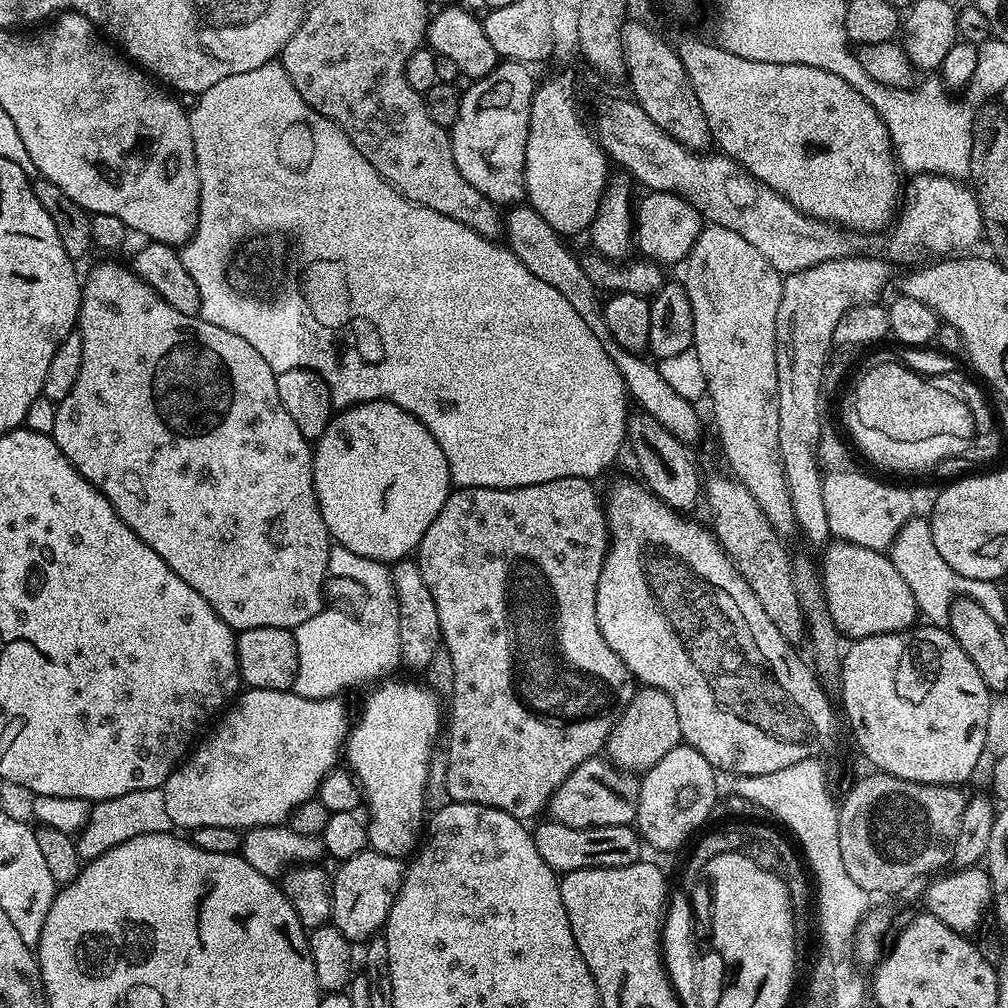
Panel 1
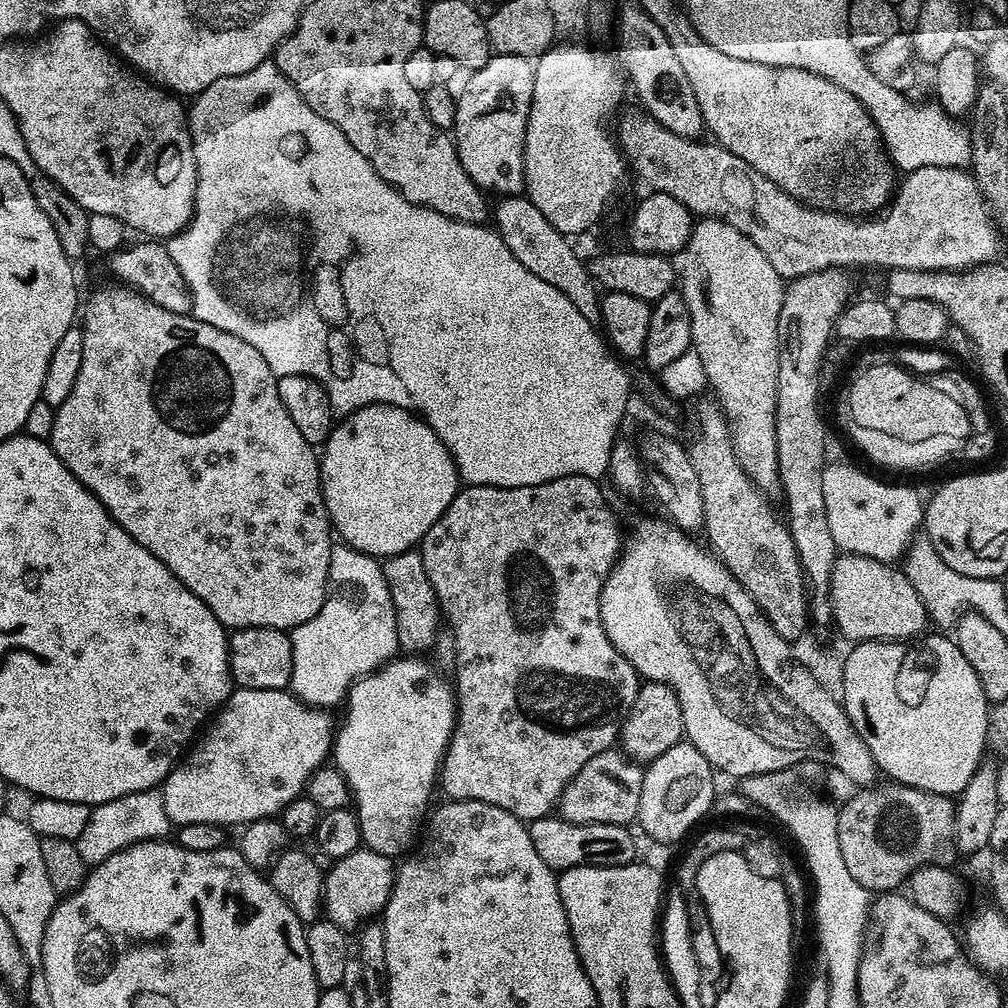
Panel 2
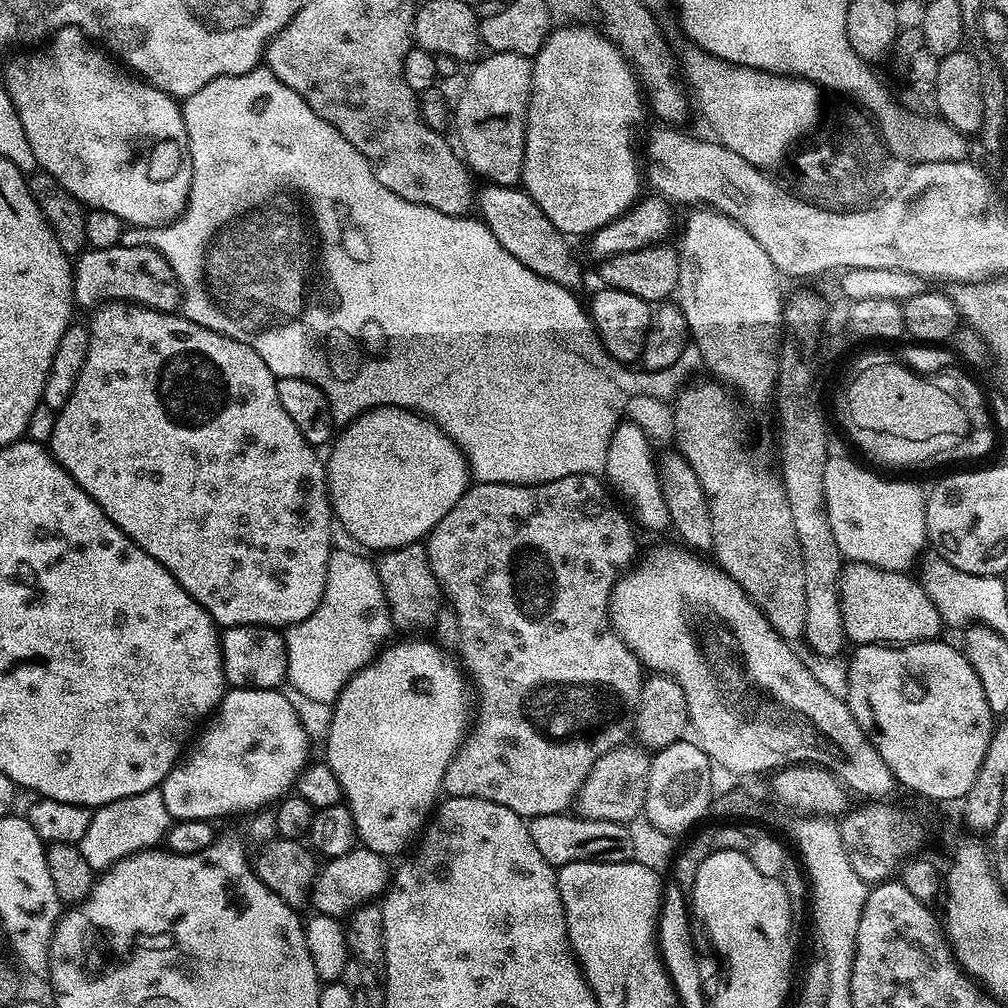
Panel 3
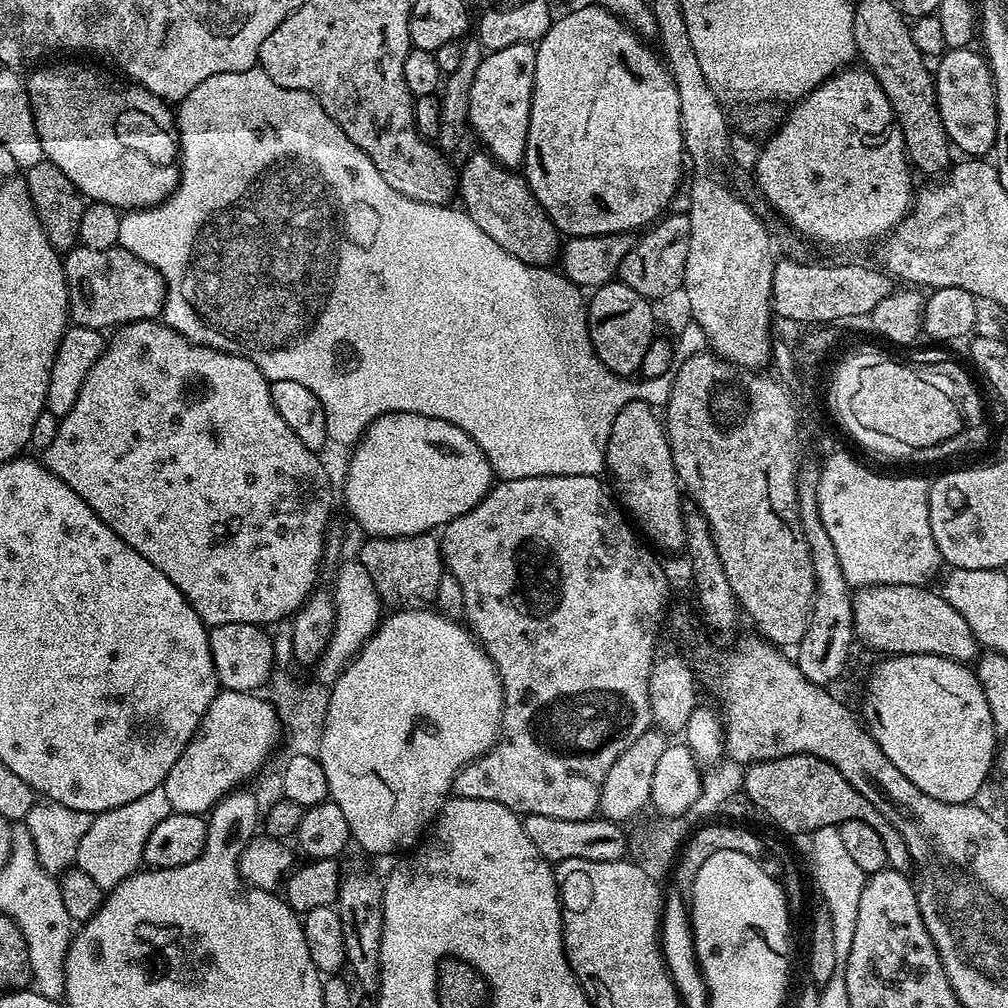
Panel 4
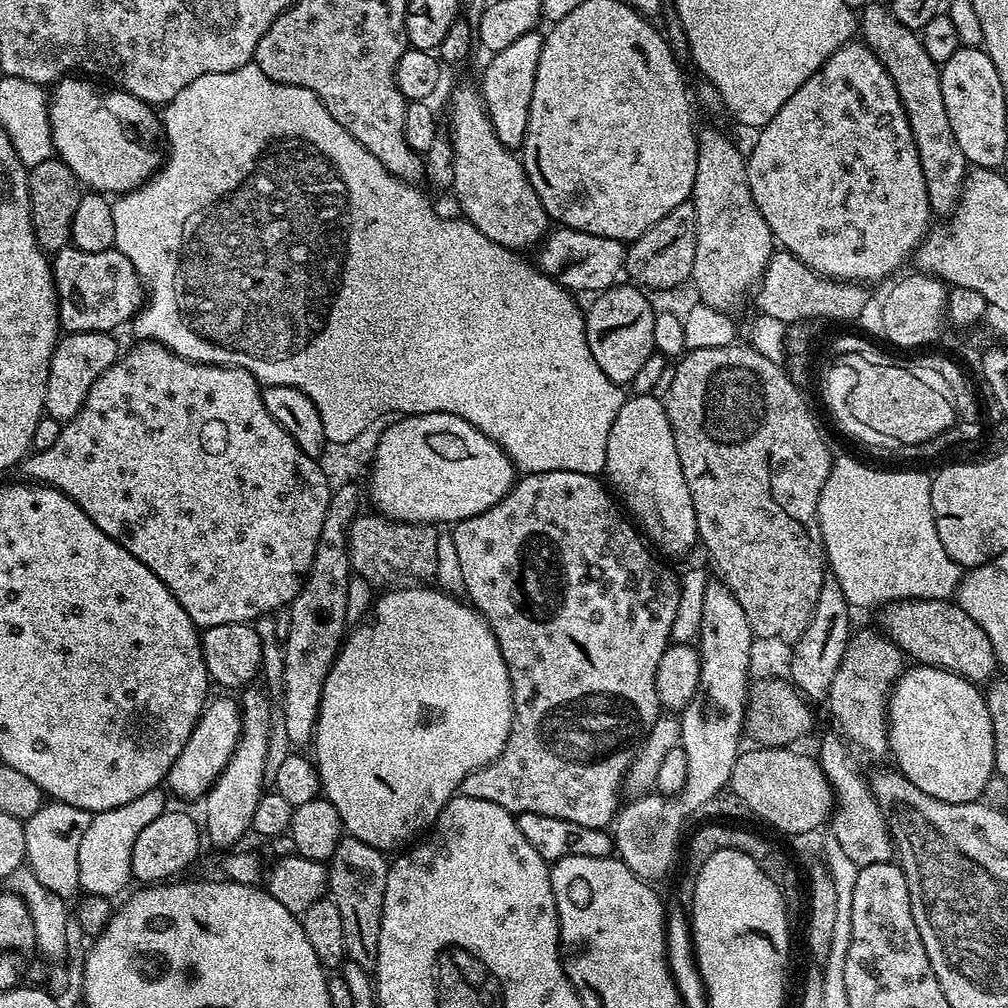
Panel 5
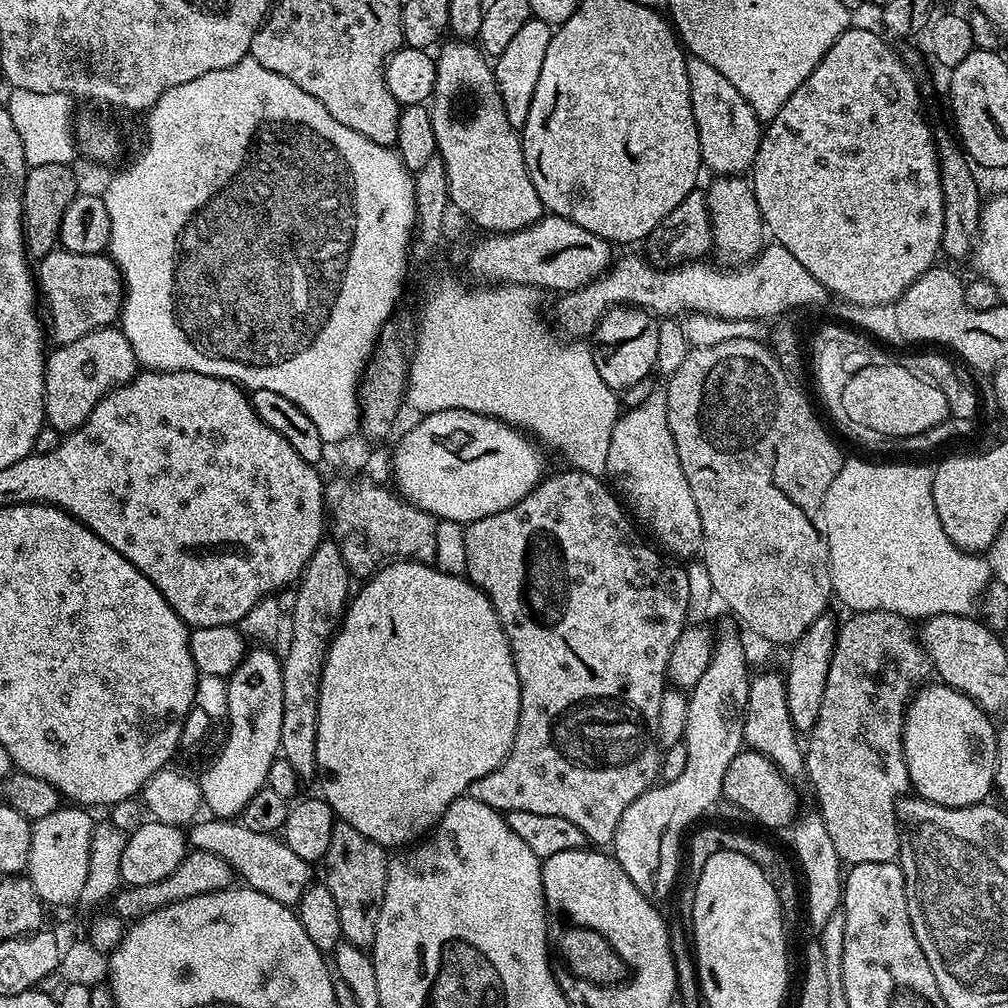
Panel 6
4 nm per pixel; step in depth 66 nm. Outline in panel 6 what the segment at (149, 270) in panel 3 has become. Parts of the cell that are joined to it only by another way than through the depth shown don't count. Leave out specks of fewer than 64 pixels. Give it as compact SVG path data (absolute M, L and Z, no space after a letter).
M57 247L38 262L38 292L43 307L48 307L46 320L57 345L78 342L87 332L115 325L124 307L124 280L108 254L74 254Z

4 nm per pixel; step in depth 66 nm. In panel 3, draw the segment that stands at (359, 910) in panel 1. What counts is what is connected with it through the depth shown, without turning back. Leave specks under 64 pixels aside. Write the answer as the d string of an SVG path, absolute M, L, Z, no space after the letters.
M363 846L341 856L333 856L325 864L328 865L319 869L310 887L310 904L321 916L347 917L353 908L383 897L390 883L389 861Z

